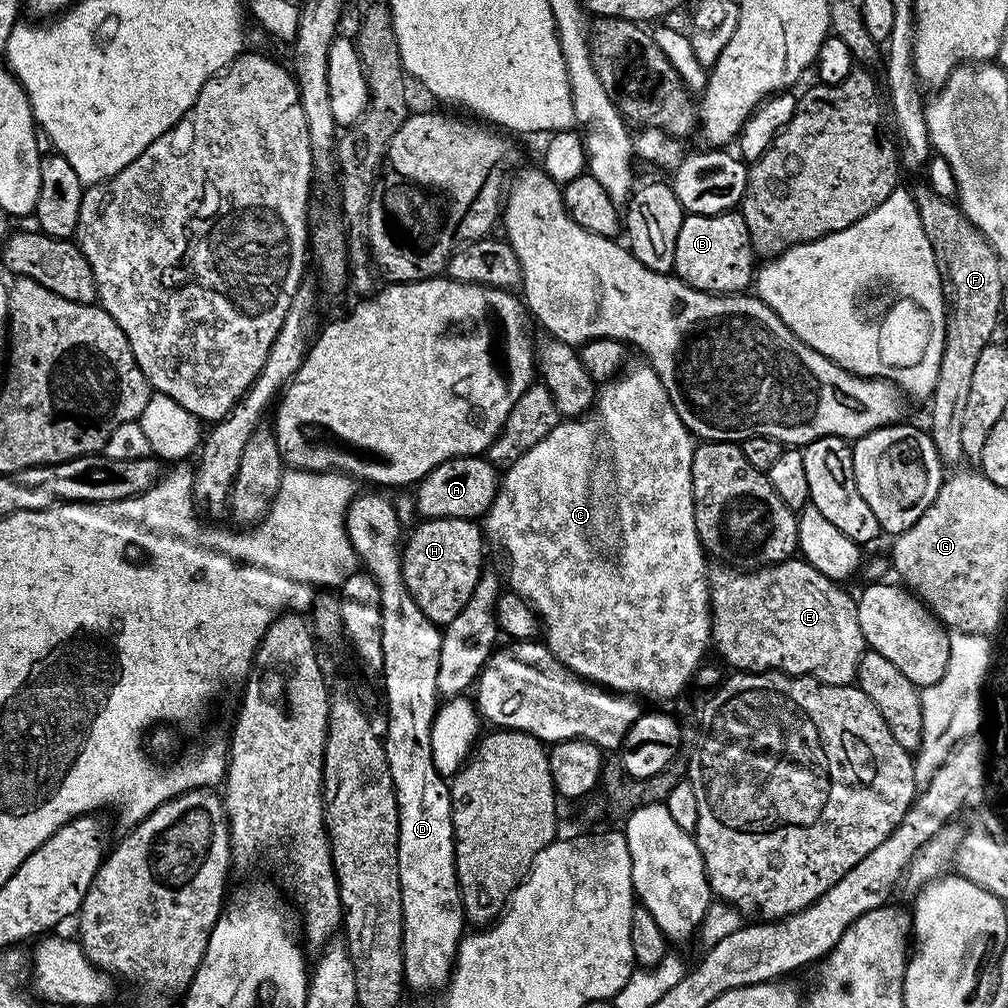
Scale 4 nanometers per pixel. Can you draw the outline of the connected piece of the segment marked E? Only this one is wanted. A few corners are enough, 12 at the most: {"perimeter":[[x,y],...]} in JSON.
{"perimeter":[[803,558],[707,573],[737,673],[852,684],[857,601]]}

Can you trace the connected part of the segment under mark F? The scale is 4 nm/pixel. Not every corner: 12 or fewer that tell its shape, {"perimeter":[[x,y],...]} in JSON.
{"perimeter":[[927,183],[916,209],[944,287],[931,394],[941,465],[965,459],[960,416],[993,343],[1002,261]]}

